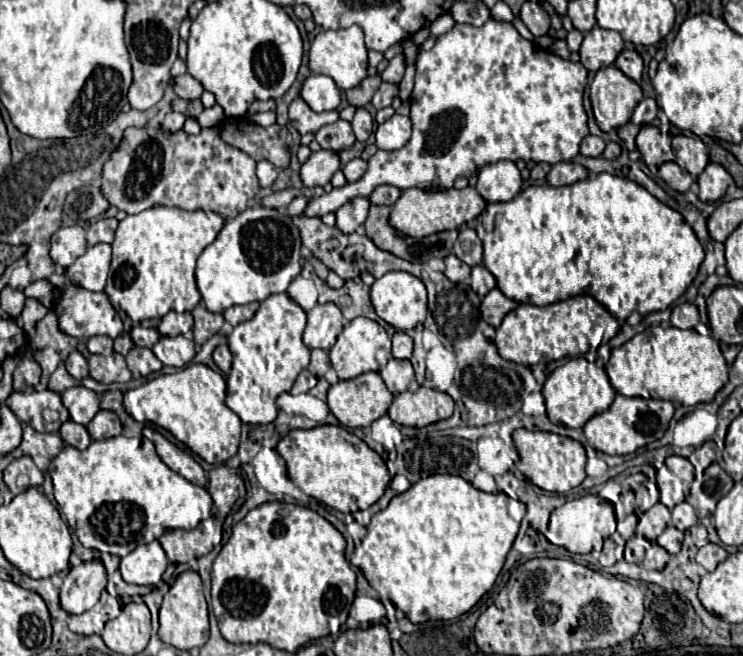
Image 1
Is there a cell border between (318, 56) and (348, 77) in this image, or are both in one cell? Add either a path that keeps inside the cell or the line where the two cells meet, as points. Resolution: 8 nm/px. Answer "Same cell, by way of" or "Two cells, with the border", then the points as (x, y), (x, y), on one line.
Same cell, by way of (329, 60)

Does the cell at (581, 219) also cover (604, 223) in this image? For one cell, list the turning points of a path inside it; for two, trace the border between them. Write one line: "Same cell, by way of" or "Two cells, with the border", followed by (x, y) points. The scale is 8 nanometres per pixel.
Same cell, by way of (586, 228), (604, 222)

